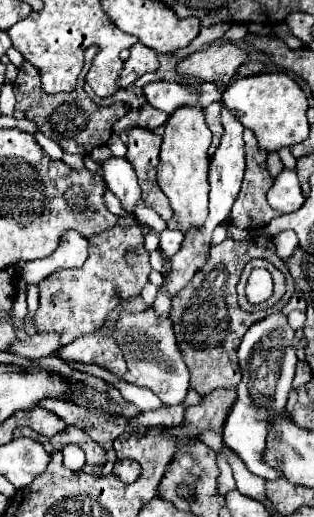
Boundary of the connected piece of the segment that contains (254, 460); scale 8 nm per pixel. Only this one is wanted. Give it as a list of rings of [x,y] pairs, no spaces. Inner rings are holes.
[[[273,313],[261,321],[257,321],[247,335],[243,337],[243,343],[237,351],[239,365],[243,371],[243,379],[237,385],[237,401],[231,409],[231,415],[227,417],[223,441],[225,445],[235,451],[247,469],[263,479],[279,479],[281,475],[267,467],[263,463],[263,451],[265,451],[265,415],[281,413],[287,405],[287,395],[291,391],[291,381],[295,375],[297,355],[293,349],[293,337],[295,331],[287,323],[287,317],[283,313]]]

